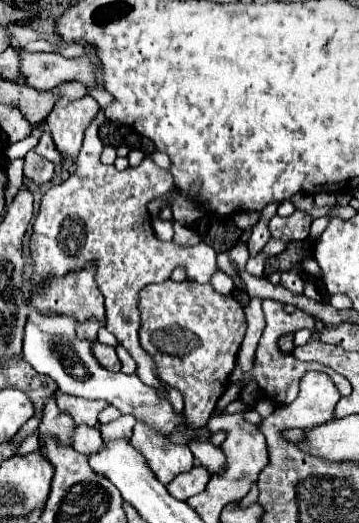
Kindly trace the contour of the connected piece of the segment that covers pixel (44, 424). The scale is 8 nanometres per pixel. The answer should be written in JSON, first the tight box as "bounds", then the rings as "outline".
{"bounds":[40,393,74,443],"outline":[[[54,393],[50,399],[44,401],[44,413],[42,413],[42,421],[40,421],[40,435],[54,435],[60,443],[70,443],[70,437],[72,437],[72,427],[74,427],[74,421],[64,413],[64,411],[58,411],[58,405],[56,405],[56,399],[58,399],[58,393]]]}

